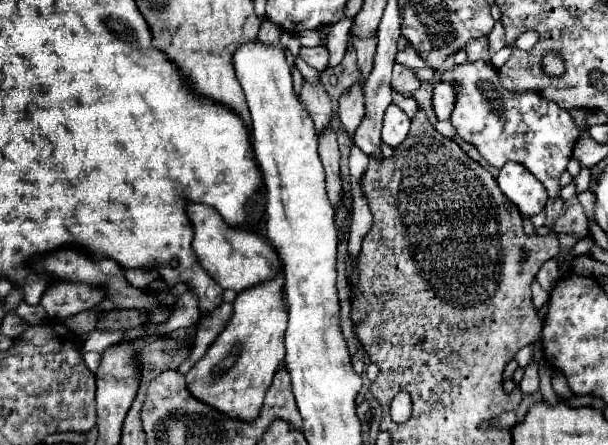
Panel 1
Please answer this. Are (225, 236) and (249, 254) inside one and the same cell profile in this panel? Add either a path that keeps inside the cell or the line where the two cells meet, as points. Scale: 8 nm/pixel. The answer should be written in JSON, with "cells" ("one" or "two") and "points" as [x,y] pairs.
{"cells":"one","points":[[241,244]]}

